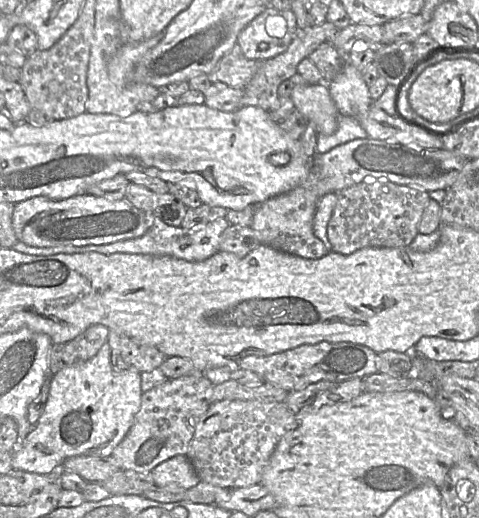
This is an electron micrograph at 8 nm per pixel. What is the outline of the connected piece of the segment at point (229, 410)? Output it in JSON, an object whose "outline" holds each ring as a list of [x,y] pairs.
{"outline":[[[221,400],[209,405],[198,421],[189,444],[187,457],[201,481],[224,489],[238,489],[259,484],[265,467],[279,440],[297,425],[297,415],[284,402],[257,400]]]}

